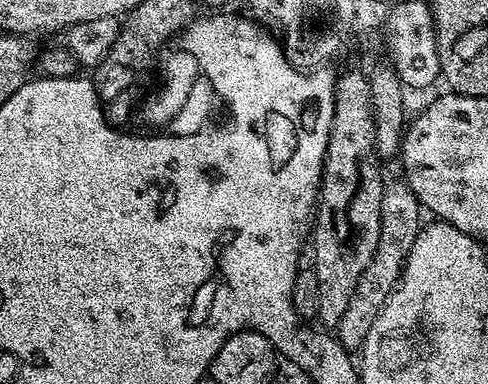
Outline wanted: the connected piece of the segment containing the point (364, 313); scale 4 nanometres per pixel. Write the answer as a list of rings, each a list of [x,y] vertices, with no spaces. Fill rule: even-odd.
[[[387,183],[382,201],[380,202],[380,242],[374,251],[372,262],[360,274],[360,282],[356,282],[356,290],[352,294],[352,302],[348,302],[344,314],[340,314],[340,322],[336,326],[338,340],[346,348],[361,349],[372,330],[372,322],[384,310],[388,298],[394,293],[398,281],[402,278],[402,269],[406,266],[406,259],[416,242],[418,232],[424,227],[423,209],[418,203],[416,194],[404,183]]]

